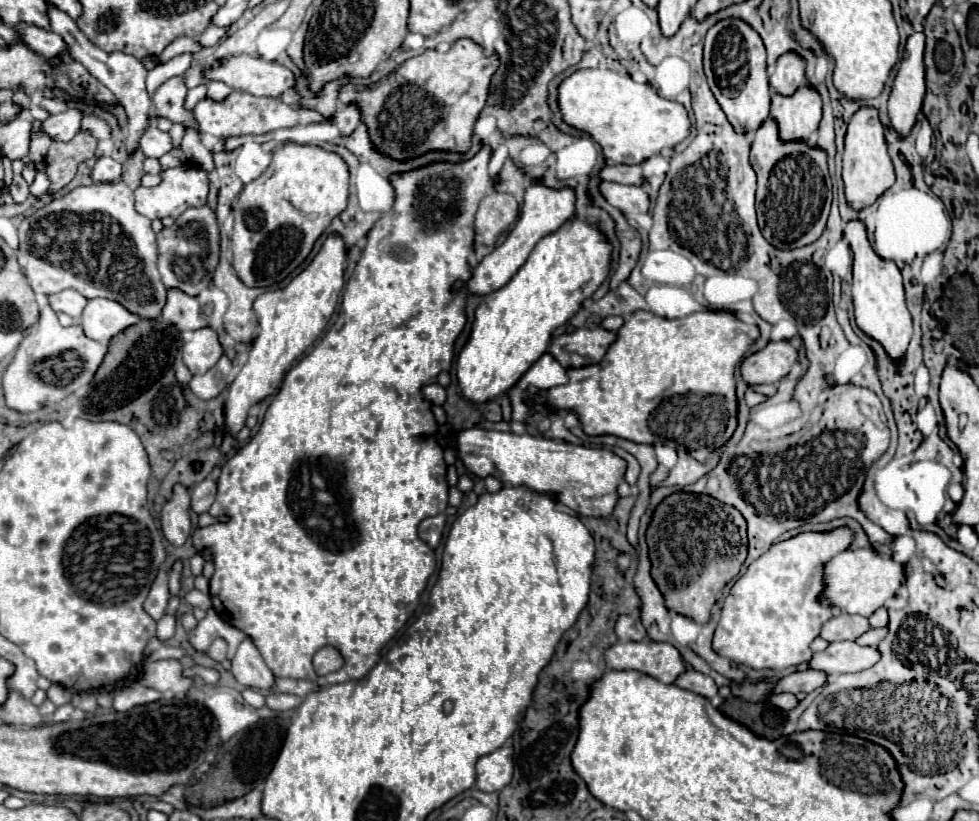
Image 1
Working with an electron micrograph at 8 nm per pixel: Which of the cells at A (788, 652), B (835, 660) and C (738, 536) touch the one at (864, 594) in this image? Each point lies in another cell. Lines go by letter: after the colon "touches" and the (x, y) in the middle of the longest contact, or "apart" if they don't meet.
A: touches (824, 579)
B: apart
C: apart

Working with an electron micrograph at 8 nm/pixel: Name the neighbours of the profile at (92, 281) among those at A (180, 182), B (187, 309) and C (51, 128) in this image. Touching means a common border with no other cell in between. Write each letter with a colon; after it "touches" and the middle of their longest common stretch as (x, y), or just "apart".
A: touches (137, 210)
B: touches (164, 302)
C: apart

